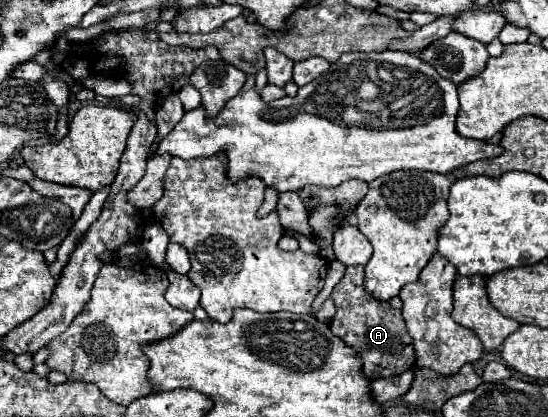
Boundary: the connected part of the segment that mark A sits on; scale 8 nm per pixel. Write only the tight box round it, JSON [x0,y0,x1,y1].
[330,266,414,380]

